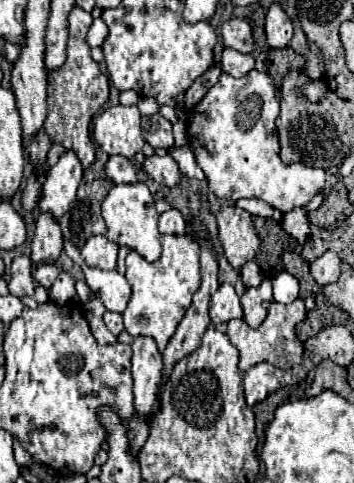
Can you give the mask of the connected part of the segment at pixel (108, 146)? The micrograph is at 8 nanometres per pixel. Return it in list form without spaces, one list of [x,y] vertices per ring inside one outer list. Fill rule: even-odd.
[[[115,105],[105,109],[93,123],[93,137],[105,153],[131,159],[145,145],[139,109],[135,105]]]

